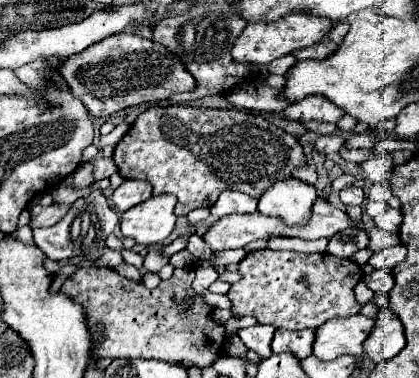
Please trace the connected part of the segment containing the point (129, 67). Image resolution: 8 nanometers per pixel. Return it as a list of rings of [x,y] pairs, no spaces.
[[[135,33],[111,35],[87,47],[87,51],[71,55],[63,63],[61,75],[93,117],[107,117],[115,111],[147,101],[163,101],[173,93],[195,91],[197,87],[195,77],[187,71],[179,55],[171,53],[161,43]]]

